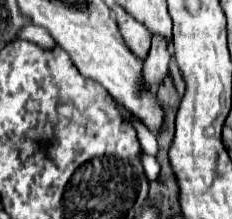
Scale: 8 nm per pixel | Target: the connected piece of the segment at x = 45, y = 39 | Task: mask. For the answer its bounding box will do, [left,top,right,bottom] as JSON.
[19,26,55,50]

